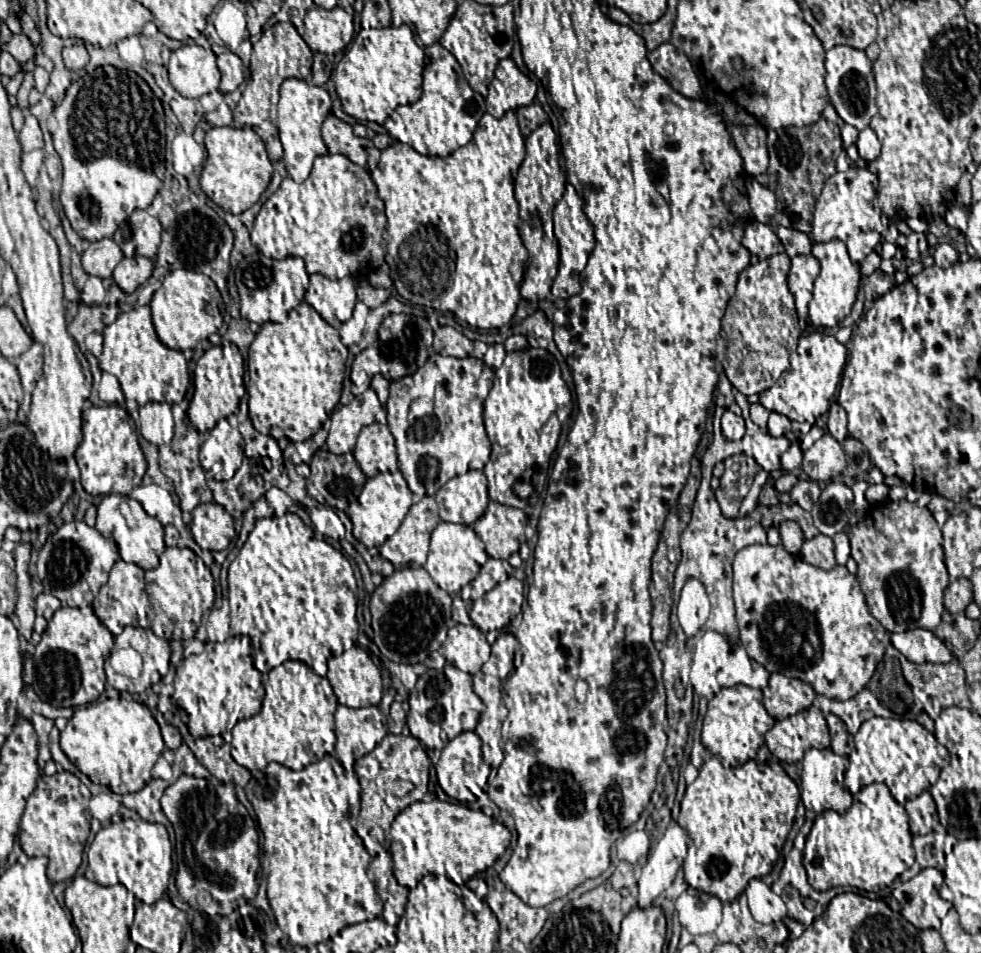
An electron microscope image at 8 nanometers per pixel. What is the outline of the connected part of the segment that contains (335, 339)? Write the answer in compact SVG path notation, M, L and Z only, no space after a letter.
M306 302L298 304L298 308L292 308L284 324L262 324L248 350L248 406L254 428L262 434L286 436L290 442L304 442L314 436L340 400L346 358L348 348L342 344L338 330L324 322L322 316Z

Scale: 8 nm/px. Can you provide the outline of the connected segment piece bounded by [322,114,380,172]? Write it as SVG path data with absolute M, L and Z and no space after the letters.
M334 114L326 116L324 120L322 138L330 154L344 154L368 172L372 172L380 160L380 150L372 144L372 140L354 136L352 126L342 122Z

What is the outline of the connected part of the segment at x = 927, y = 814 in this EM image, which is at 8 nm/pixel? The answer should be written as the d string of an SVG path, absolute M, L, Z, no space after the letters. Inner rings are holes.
M922 792L914 800L906 802L906 812L910 818L912 834L927 835L938 831L941 826L936 810L936 804L930 792Z

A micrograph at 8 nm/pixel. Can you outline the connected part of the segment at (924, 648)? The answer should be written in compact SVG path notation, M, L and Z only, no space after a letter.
M908 630L902 634L892 634L892 644L898 648L910 662L952 662L950 650L942 640L938 640L930 630Z

